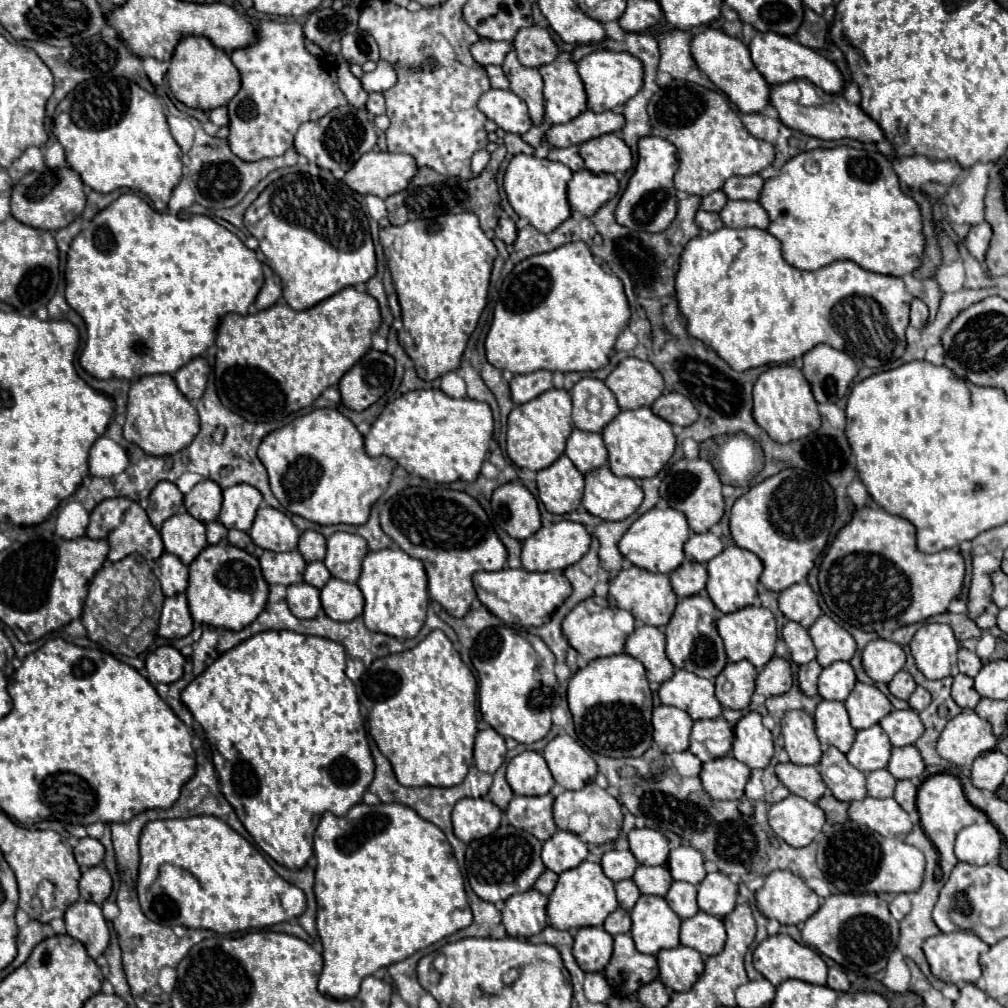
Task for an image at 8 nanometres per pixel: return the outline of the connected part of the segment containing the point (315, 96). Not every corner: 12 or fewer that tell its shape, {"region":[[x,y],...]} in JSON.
{"region":[[254,23],[230,53],[242,87],[228,145],[280,157],[298,127],[346,105],[300,23]]}

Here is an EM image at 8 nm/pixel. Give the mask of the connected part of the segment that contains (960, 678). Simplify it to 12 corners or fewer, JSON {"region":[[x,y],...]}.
{"region":[[956,675],[952,699],[960,707],[974,709],[980,695],[974,679]]}

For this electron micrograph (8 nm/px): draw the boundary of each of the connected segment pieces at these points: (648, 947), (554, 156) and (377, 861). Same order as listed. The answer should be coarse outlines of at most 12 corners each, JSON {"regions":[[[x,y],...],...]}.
{"regions":[[[642,895],[632,915],[640,953],[678,947],[682,919],[664,897]],[[578,147],[550,149],[550,161],[560,161],[572,171],[584,169]],[[406,805],[314,833],[322,995],[472,923],[448,839]]]}

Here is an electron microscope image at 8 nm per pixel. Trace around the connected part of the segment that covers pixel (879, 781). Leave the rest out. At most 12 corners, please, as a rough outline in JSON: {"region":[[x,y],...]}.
{"region":[[886,769],[866,773],[870,797],[892,797],[896,779]]}

